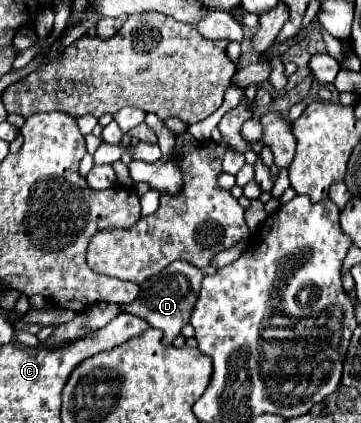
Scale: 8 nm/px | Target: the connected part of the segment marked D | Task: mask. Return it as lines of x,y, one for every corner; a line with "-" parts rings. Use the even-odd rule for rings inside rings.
174,261
172,265
168,265
164,271
160,271
158,275
146,279
142,283
140,295
134,299
134,303
126,305
124,311
126,313
134,313
142,319
146,319
152,327
164,331
164,345
170,345
182,331
182,327
190,321
192,315
192,307
196,305
198,293
200,293
200,283
204,279
202,269
192,267
186,261

